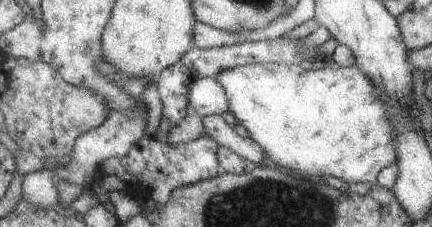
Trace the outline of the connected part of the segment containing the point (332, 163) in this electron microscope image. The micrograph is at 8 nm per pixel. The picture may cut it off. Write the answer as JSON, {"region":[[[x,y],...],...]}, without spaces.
{"region":[[[331,60],[323,68],[307,70],[302,65],[266,62],[228,68],[217,78],[228,90],[231,111],[266,150],[270,163],[275,166],[310,176],[334,176],[350,184],[369,182],[376,185],[382,170],[398,162],[398,128],[390,120],[390,108],[382,94],[376,92],[376,82],[368,78],[358,65],[342,68]]]}

